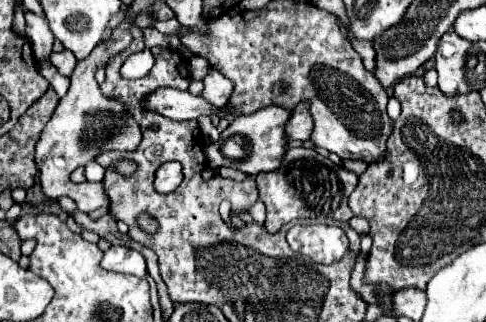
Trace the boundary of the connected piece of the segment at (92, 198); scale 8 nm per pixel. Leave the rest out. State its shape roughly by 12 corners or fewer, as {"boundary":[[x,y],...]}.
{"boundary":[[133,20],[77,62],[43,128],[35,162],[47,198],[107,208],[103,184],[71,172],[143,134],[95,68],[129,46]]}

